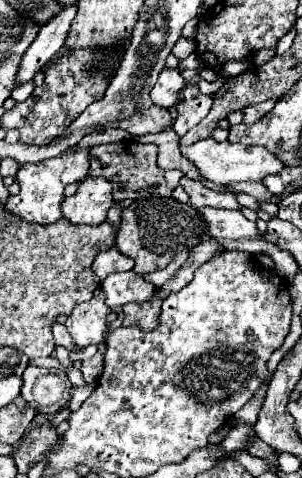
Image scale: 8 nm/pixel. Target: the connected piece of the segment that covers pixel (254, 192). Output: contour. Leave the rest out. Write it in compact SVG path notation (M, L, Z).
M240 182L230 184L231 192L244 192L257 199L259 203L270 201L273 194L264 186L263 182Z

